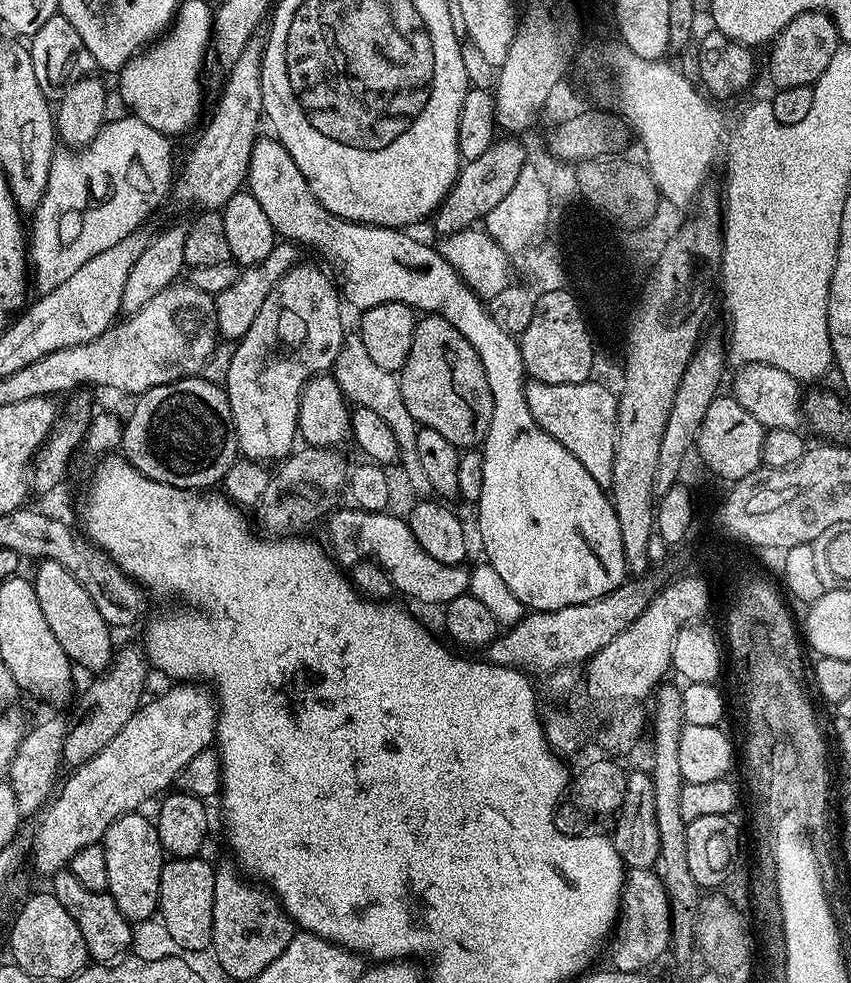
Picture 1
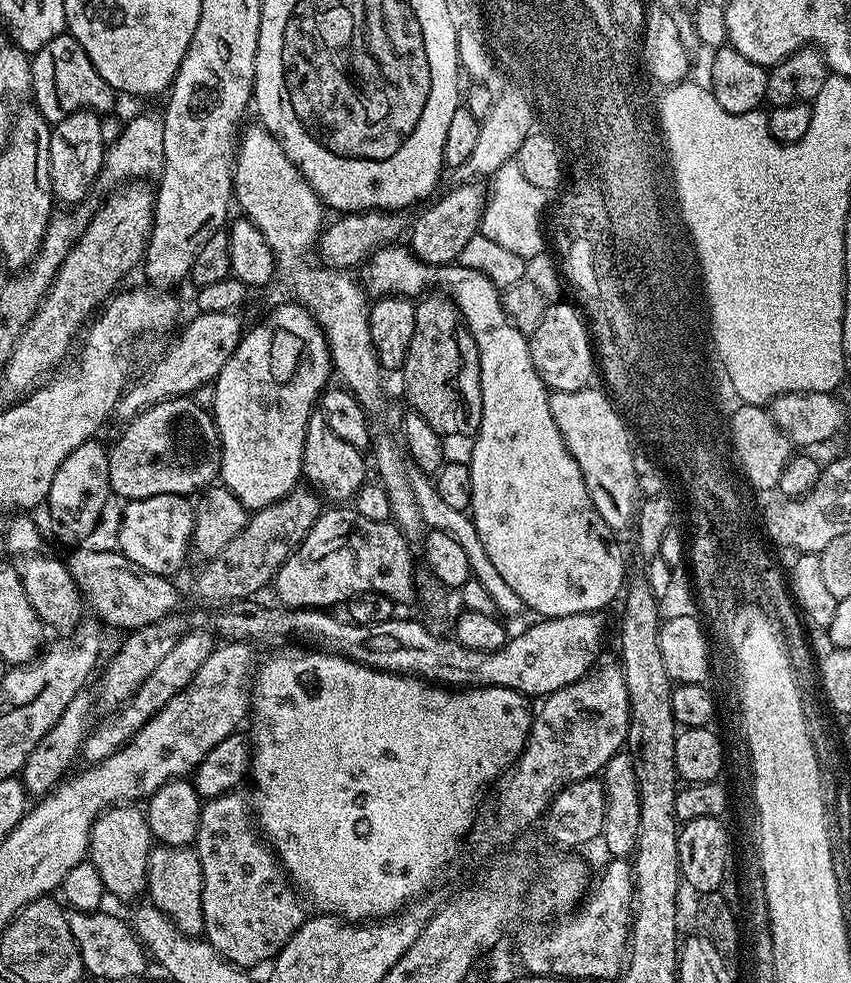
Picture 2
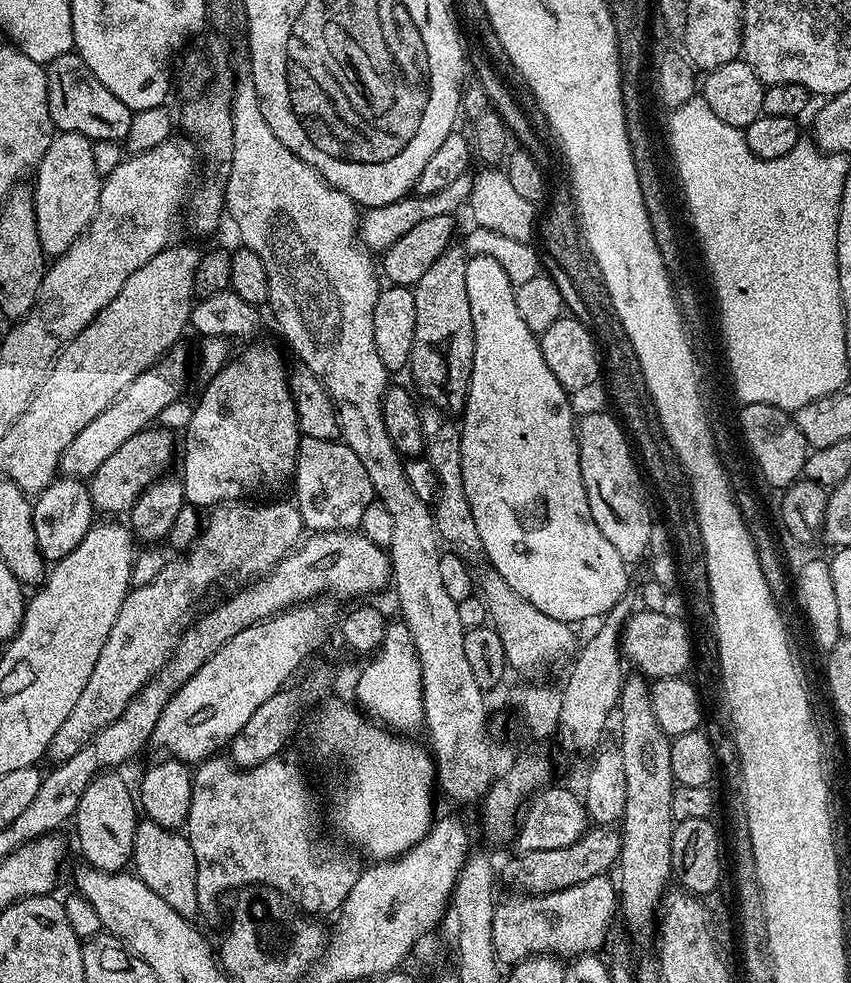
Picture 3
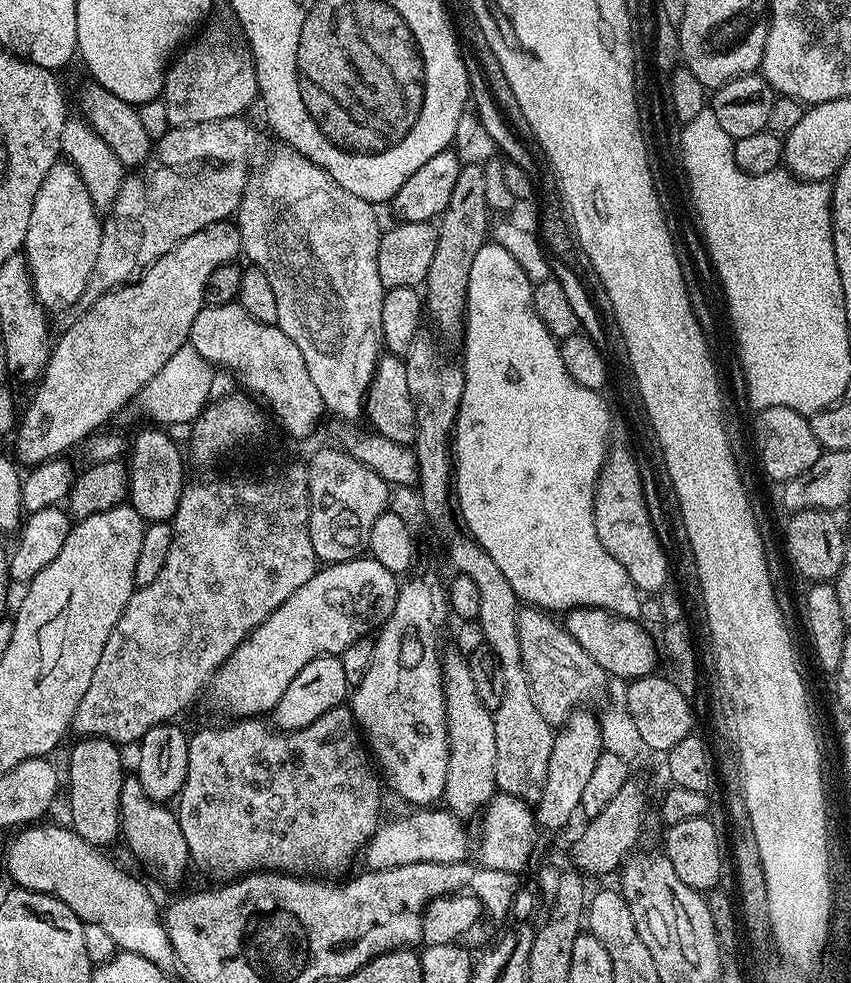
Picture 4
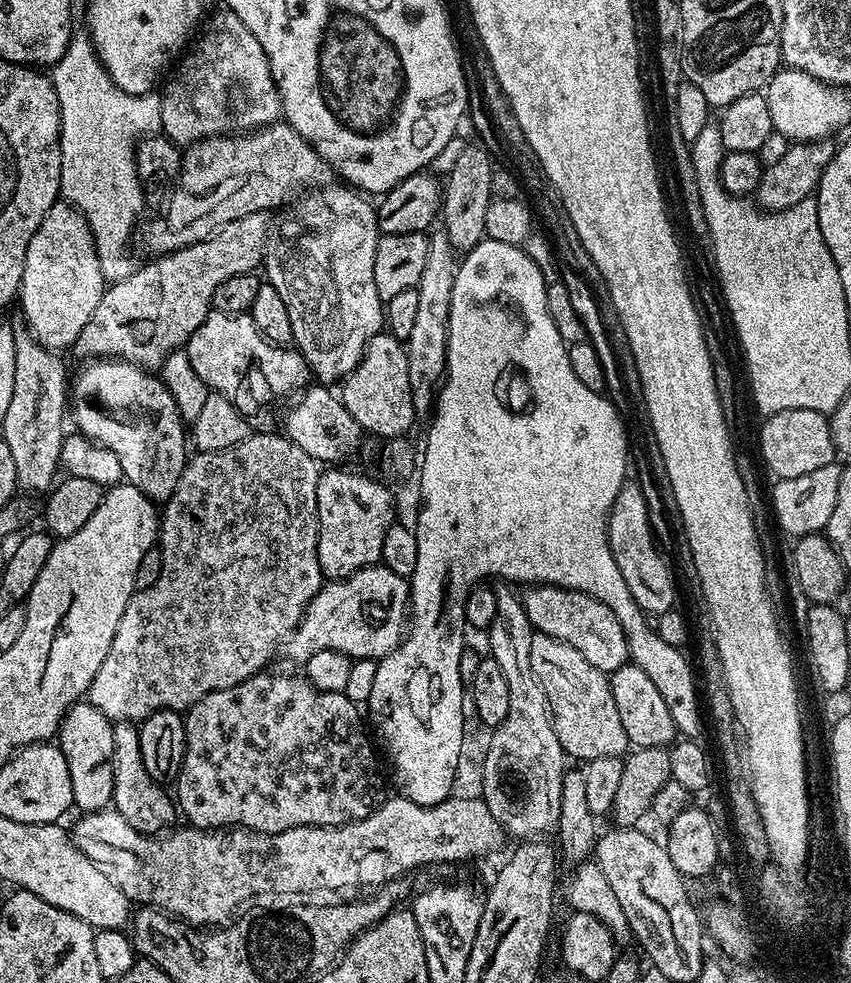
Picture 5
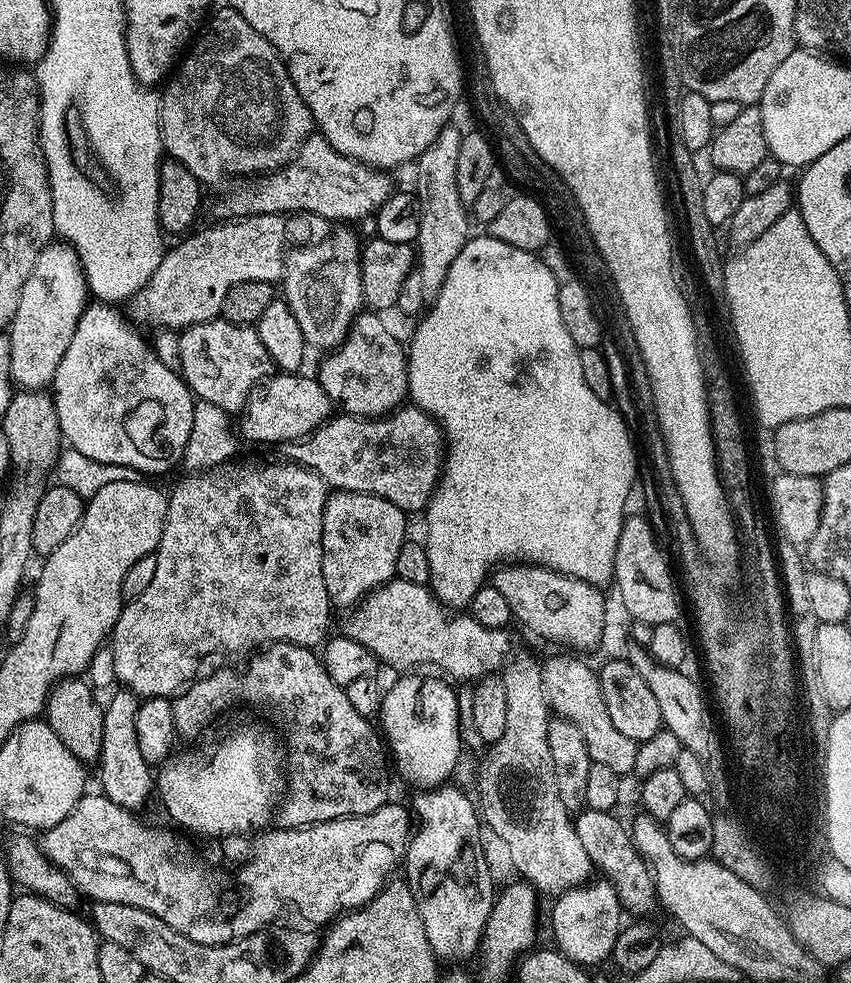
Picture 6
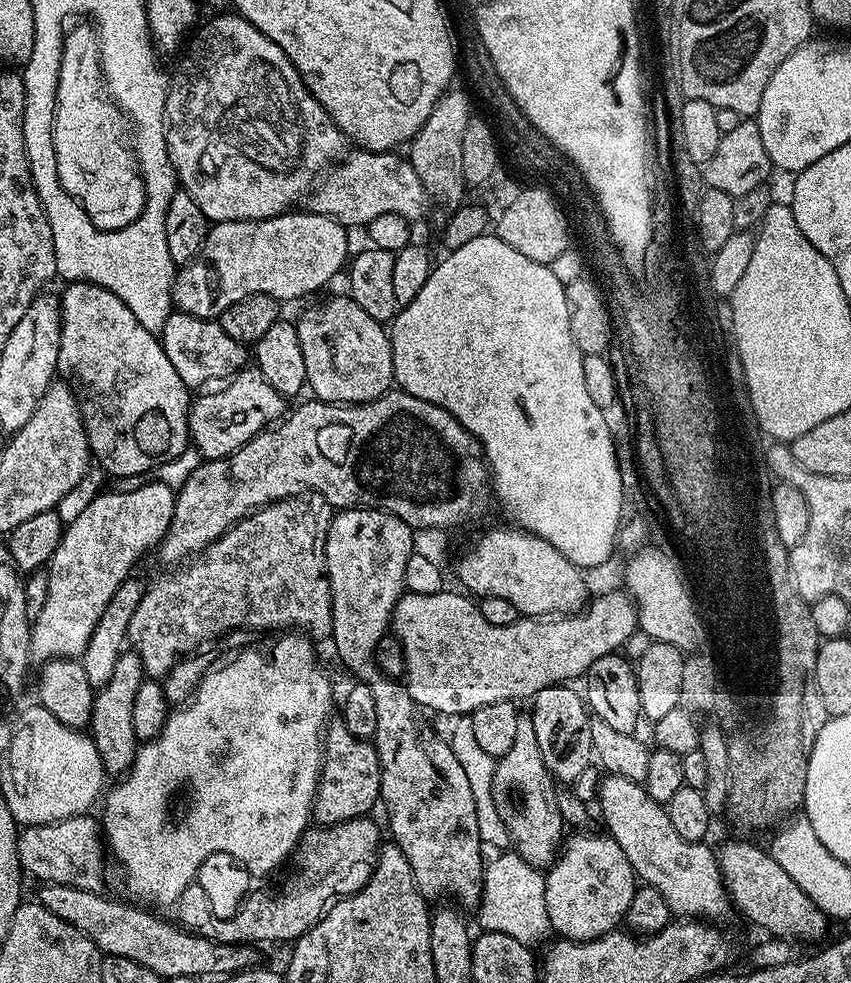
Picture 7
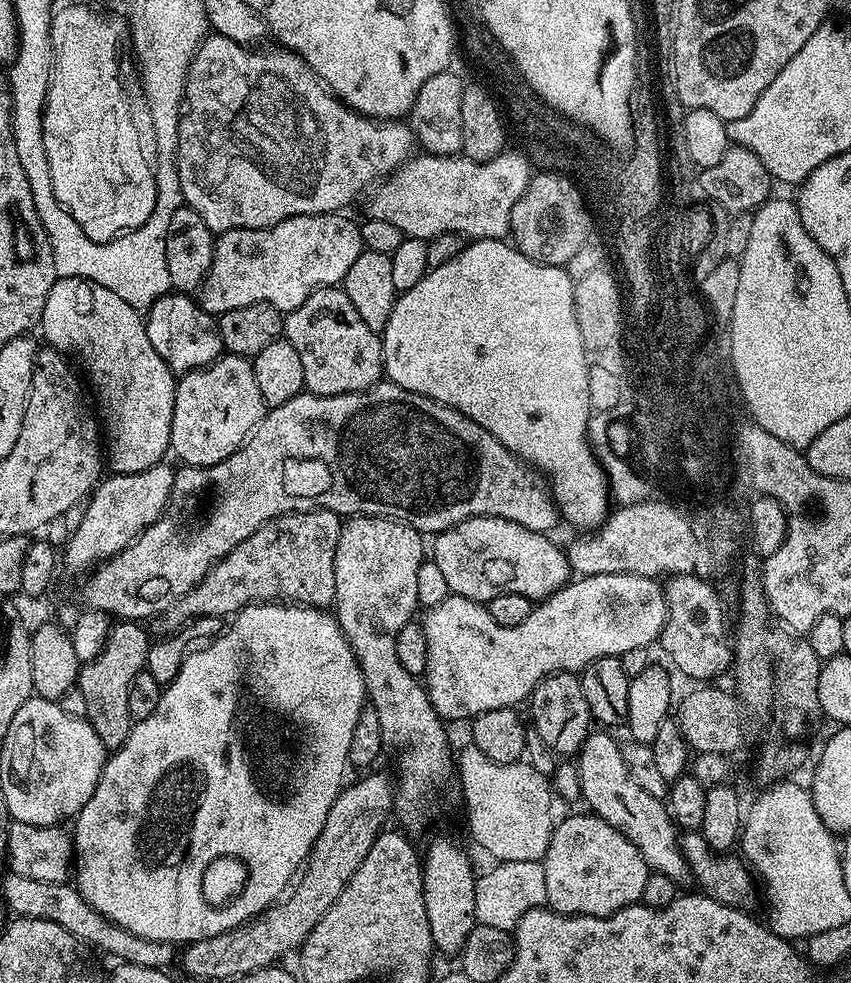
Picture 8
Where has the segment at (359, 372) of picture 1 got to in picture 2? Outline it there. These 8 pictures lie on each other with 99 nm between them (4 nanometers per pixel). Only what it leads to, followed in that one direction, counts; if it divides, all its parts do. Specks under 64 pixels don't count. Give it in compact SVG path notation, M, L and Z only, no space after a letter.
M415 466L409 467L408 481L410 490L414 490L414 498L418 501L418 510L422 510L425 529L450 534L450 538L456 539L462 545L466 559L470 562L472 579L482 582L486 594L490 594L490 598L494 602L496 612L505 617L516 616L519 612L523 613L525 606L522 598L518 598L518 594L514 594L514 590L510 590L510 586L506 586L506 578L502 578L502 574L498 574L494 562L490 562L490 554L486 554L486 546L482 546L482 538L478 538L478 530L471 515L462 510L450 510L450 506L446 506L446 502L439 497L433 477L429 473L423 472L422 469Z

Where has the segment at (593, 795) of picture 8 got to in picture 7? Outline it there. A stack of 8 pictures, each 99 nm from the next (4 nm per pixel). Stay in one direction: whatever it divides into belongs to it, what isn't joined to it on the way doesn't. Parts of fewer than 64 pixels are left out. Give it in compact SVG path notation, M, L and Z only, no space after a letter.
M605 775L600 782L599 804L604 824L608 827L605 828L607 835L622 846L622 854L626 854L637 877L662 894L672 914L680 918L720 922L716 920L733 911L734 905L728 899L717 853L713 849L711 852L707 843L686 842L686 838L674 830L667 807L654 802L654 798L646 794L643 783Z

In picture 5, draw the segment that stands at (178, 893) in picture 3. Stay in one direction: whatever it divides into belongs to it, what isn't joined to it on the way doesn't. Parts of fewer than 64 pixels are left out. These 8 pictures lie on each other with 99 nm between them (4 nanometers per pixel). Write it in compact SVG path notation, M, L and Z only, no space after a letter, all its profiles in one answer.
M118 720L113 723L114 730L114 794L112 804L134 830L145 834L160 834L171 829L178 820L178 808L173 797L164 793L165 785L150 778L146 762L142 762L142 742L139 727L131 720Z

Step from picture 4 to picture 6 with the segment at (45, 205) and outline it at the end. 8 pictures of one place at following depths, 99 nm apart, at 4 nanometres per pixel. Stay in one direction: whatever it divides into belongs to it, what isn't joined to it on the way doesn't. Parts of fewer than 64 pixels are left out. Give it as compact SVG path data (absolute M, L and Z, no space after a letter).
M67 242L47 244L38 254L26 286L22 286L18 310L6 332L10 342L10 374L17 389L44 390L51 385L58 362L62 362L70 338L74 338L78 318L89 303L88 283L75 248Z

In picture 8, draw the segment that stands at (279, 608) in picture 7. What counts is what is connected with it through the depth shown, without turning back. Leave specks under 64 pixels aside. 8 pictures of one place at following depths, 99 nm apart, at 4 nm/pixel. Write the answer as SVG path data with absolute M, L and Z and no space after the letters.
M313 508L310 512L292 512L289 516L279 516L268 524L263 524L246 542L234 546L230 554L217 562L202 578L193 592L187 592L174 605L174 612L180 616L225 616L257 602L291 602L306 604L310 608L327 609L336 599L334 582L334 554L340 537L342 518L329 508Z

